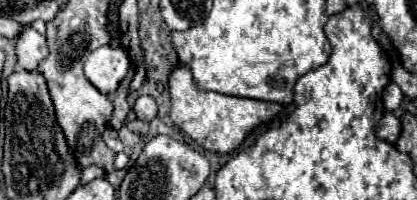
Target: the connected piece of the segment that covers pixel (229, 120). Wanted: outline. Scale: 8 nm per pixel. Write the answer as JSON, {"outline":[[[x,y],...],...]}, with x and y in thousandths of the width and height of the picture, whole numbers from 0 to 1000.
{"outline":[[[446,315],[417,325],[403,395],[403,455],[408,455],[408,595],[417,605],[417,625],[432,635],[441,665],[451,665],[489,745],[532,765],[532,775],[566,755],[566,735],[585,705],[585,685],[609,635],[619,635],[633,605],[657,595],[676,555],[671,515],[484,455],[470,435],[456,335]]]}

